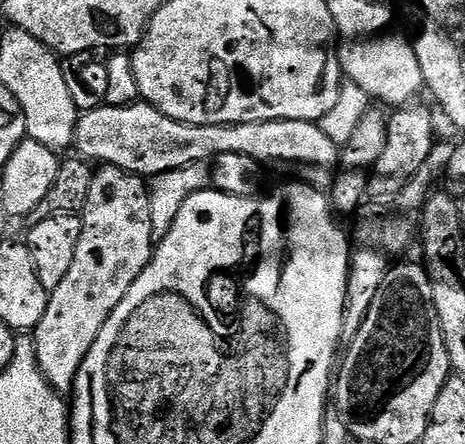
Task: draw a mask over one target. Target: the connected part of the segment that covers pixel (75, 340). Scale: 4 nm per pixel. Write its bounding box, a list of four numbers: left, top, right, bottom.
[31,167,154,394]

